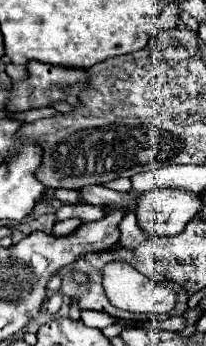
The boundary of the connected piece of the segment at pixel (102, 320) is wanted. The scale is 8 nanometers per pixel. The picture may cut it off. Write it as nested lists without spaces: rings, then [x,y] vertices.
[[[83,309],[81,311],[81,321],[87,325],[87,327],[95,327],[95,329],[105,329],[109,325],[113,325],[117,319],[103,313],[103,311],[91,311],[91,309]]]

